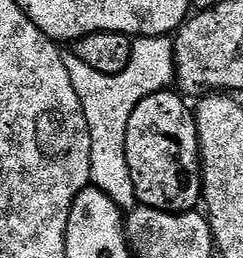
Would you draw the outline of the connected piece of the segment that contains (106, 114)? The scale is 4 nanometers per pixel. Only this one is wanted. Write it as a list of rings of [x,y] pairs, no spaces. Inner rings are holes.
[[[141,36],[132,43],[129,66],[121,70],[121,74],[101,74],[93,70],[93,66],[85,66],[74,51],[63,52],[65,70],[69,70],[69,79],[73,82],[73,90],[77,90],[77,98],[83,107],[85,122],[91,135],[91,184],[100,188],[105,195],[113,198],[113,202],[121,210],[131,210],[137,201],[133,190],[133,178],[129,174],[129,158],[125,154],[125,134],[129,130],[129,118],[133,110],[142,100],[153,94],[164,91],[172,83],[175,76],[174,46],[166,36]]]

